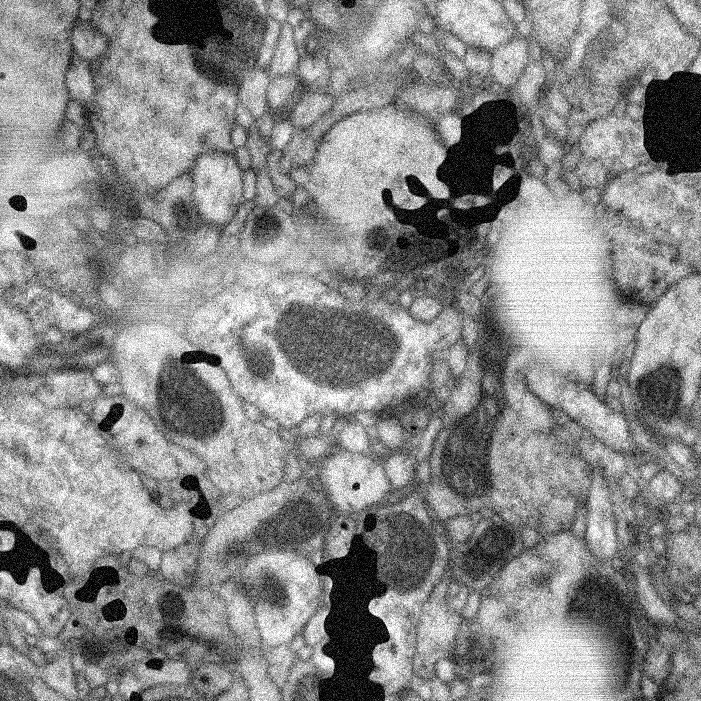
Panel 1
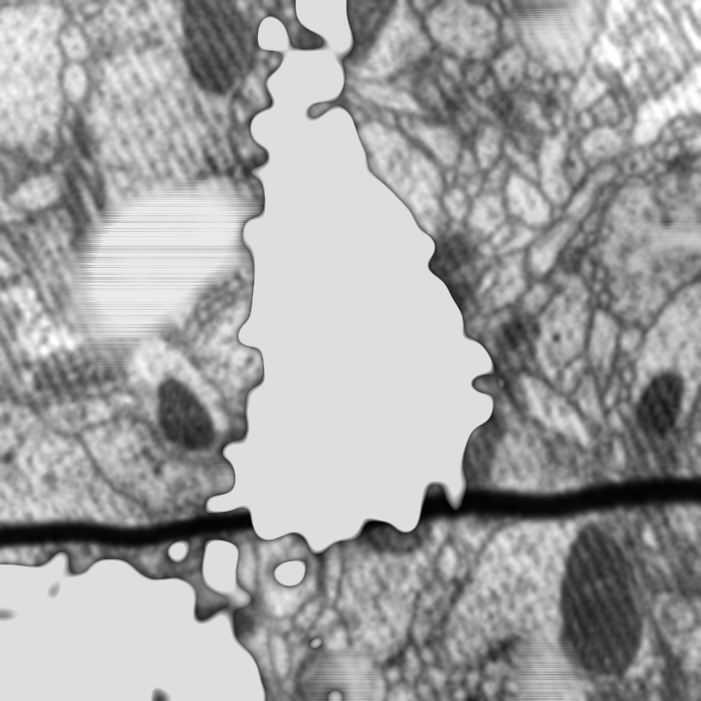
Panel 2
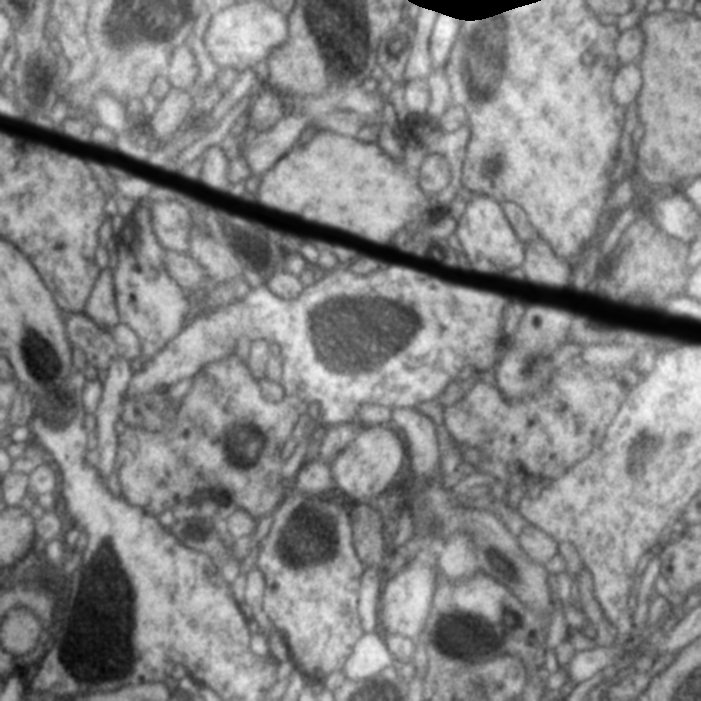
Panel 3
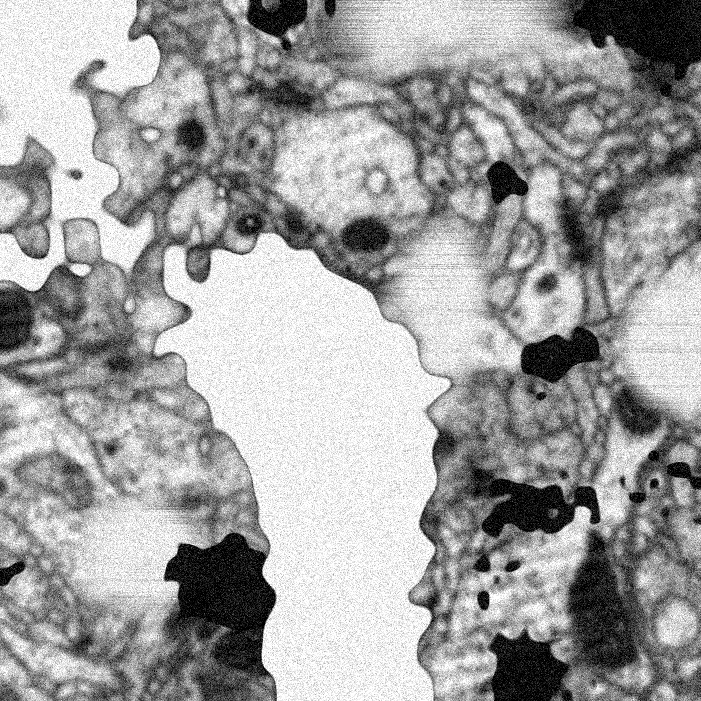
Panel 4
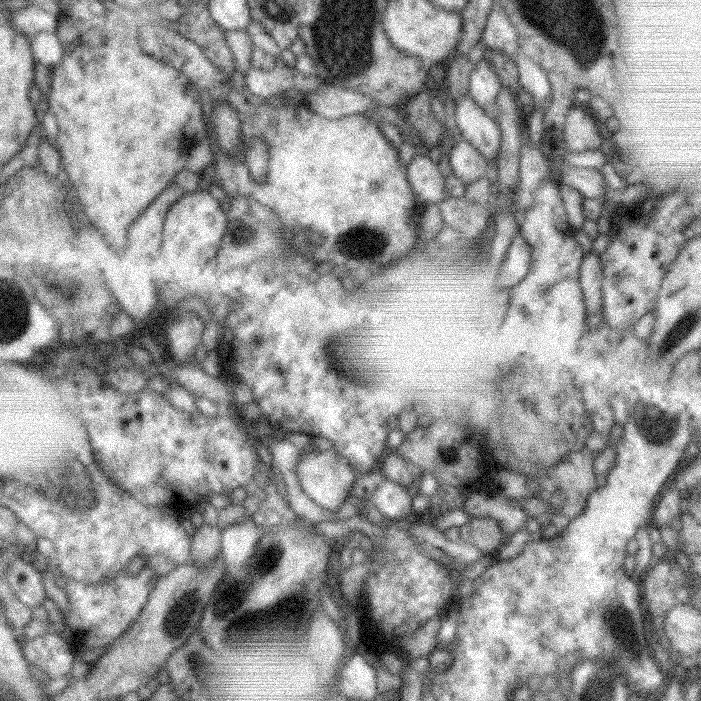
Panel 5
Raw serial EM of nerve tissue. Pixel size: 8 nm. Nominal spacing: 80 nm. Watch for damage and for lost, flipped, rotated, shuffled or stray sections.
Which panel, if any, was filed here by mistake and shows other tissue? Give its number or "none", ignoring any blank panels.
none

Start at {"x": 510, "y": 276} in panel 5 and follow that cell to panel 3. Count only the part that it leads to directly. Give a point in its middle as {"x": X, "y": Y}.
{"x": 172, "y": 222}

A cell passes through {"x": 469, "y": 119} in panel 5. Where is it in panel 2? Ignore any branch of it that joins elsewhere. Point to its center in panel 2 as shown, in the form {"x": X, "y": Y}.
{"x": 524, "y": 201}

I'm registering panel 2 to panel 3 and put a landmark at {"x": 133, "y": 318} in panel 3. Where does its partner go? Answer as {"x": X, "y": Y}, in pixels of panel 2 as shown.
{"x": 572, "y": 351}

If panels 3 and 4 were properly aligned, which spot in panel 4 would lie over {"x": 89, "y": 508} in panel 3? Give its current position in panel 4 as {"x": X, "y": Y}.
{"x": 608, "y": 506}

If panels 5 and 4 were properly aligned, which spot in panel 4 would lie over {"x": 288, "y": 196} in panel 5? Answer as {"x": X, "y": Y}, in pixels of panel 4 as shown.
{"x": 291, "y": 187}

